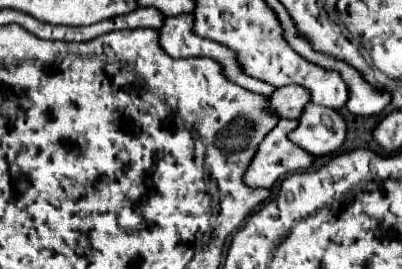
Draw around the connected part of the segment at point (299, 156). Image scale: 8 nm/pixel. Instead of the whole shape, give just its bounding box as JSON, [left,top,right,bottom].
[244,120,312,188]

